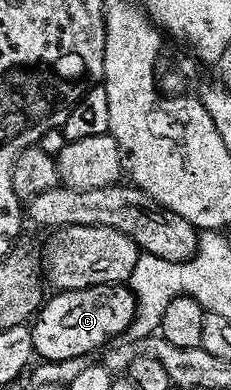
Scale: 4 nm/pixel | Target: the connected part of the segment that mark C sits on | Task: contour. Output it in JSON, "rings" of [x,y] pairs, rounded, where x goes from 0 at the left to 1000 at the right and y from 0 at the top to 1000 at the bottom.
{"rings":[[[537,728],[411,733],[385,744],[286,744],[238,759],[247,764],[212,762],[195,772],[134,838],[143,900],[208,928],[312,928],[411,897],[446,900],[532,862],[589,818],[589,764]]]}

